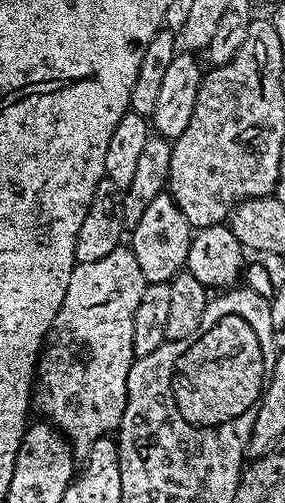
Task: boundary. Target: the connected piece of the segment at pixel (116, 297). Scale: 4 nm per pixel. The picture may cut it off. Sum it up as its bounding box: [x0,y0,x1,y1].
[31,248,146,452]

